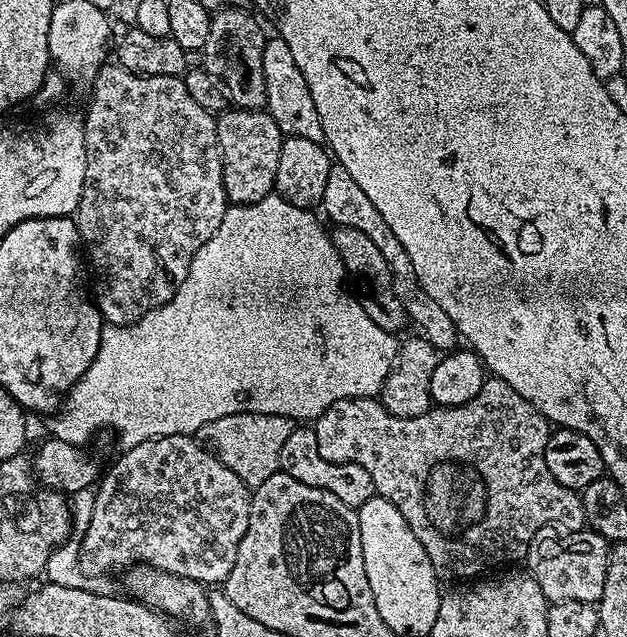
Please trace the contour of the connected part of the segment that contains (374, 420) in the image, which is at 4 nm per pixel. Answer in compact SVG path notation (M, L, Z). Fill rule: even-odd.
M486 377L479 396L475 396L475 400L467 400L467 404L430 408L423 416L411 416L410 418L391 416L391 412L387 412L387 408L376 397L344 398L331 404L331 408L327 408L321 413L312 423L311 428L315 432L315 440L319 444L319 456L323 456L323 460L359 464L359 468L371 472L371 480L375 484L377 494L386 498L391 504L395 504L395 508L399 508L399 512L403 512L403 520L407 520L407 524L411 524L411 532L415 532L415 536L419 536L419 544L423 544L431 564L438 572L445 573L446 570L447 573L455 574L461 577L458 579L463 580L466 579L463 578L465 576L484 573L483 570L488 566L513 562L519 558L524 559L528 555L531 540L535 536L535 532L539 532L539 528L552 526L563 530L586 529L585 509L580 493L559 484L559 480L555 480L555 476L551 476L551 471L547 468L545 449L551 433L550 423L530 402L523 400L523 396L519 396L519 392L515 392L515 388L511 388L511 384L507 384L499 377Z

